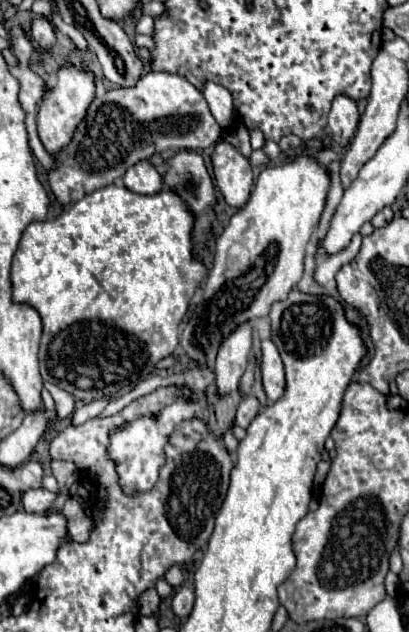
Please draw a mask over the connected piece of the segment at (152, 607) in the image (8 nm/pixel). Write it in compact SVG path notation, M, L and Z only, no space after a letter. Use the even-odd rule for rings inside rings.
M155 588L145 590L139 596L139 614L141 616L151 616L151 614L157 614L157 612L159 612L159 596L157 596Z

